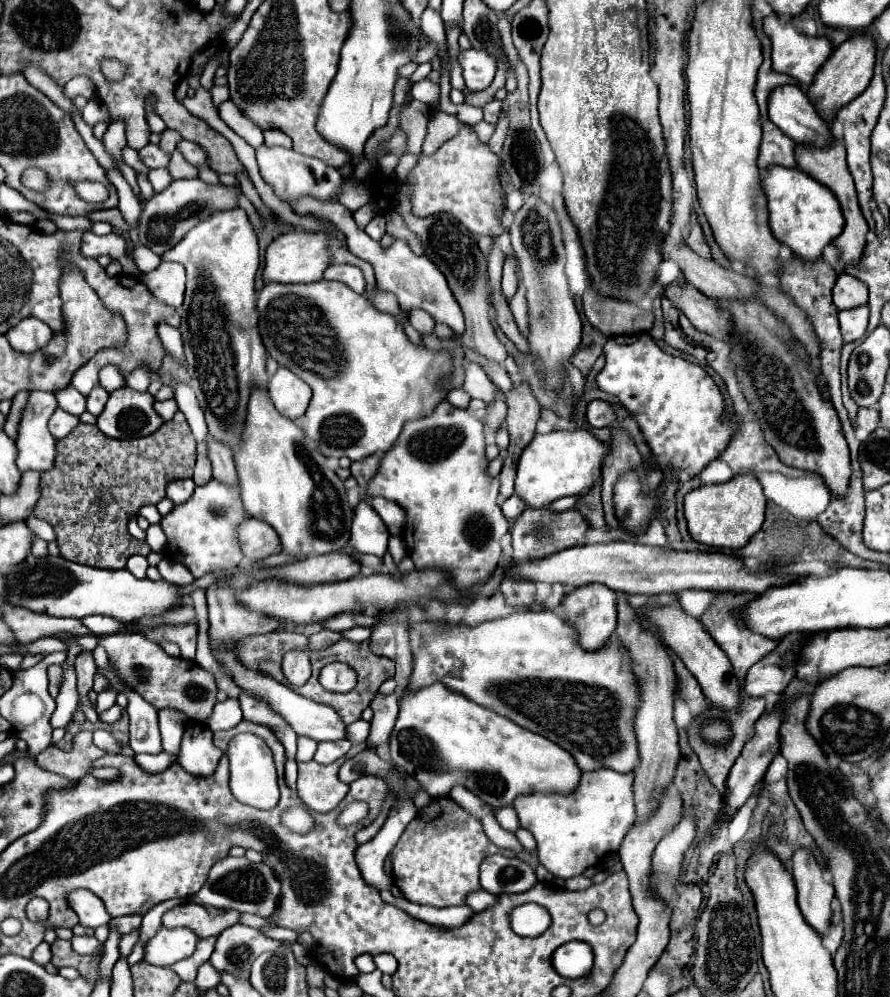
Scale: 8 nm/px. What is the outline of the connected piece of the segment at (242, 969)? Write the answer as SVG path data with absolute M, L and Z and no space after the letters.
M237 923L219 935L209 961L217 971L229 973L241 981L249 981L251 963L255 957L263 951L275 951L277 945L281 943L263 937L259 929Z

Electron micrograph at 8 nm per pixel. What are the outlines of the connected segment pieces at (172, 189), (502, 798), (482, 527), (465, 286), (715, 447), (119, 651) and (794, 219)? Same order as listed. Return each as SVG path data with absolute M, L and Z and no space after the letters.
M179 179L173 181L165 191L155 193L151 199L145 201L145 207L141 211L139 219L139 243L149 247L155 255L161 255L163 251L177 245L189 229L193 229L199 221L209 217L215 209L233 209L237 207L237 195L241 191L237 187L225 187L225 185L209 185L195 179Z
M443 683L413 693L403 689L399 717L391 733L391 759L399 771L415 777L431 797L447 797L455 785L463 785L493 809L511 805L521 793L569 793L581 773L575 759L553 741L469 701Z
M445 399L431 415L407 421L395 445L383 455L367 495L391 499L407 511L411 535L403 539L417 569L447 565L455 569L459 585L471 585L499 565L499 541L509 527L497 505L499 481L487 475L487 465L483 423Z
M401 199L401 205L397 209L401 211L407 227L421 239L421 243L425 247L425 255L431 257L431 261L435 261L435 265L445 275L445 279L465 315L467 329L459 337L461 343L465 347L477 351L479 355L483 355L487 361L495 361L495 363L503 361L507 357L507 353L505 353L503 343L495 335L495 329L491 325L491 315L489 315L491 303L489 303L489 285L487 285L487 257L477 247L477 237L465 225L461 225L461 231L459 231L459 221L449 213L429 215L429 217L413 215L409 199Z
M647 333L609 338L605 357L607 363L597 375L599 389L619 397L621 405L635 415L663 471L685 471L685 475L695 477L721 455L737 425L723 417L723 397L703 368L663 353Z
M139 633L99 635L99 645L107 651L107 657L117 675L123 677L123 681L127 681L127 685L135 689L145 701L149 701L155 709L177 707L181 713L195 721L205 721L211 715L217 685L213 675L201 669L195 661L169 657L157 643L145 641L145 637Z
M775 167L761 181L769 203L769 225L777 241L787 243L795 255L805 261L815 261L823 247L829 245L845 227L845 217L835 193L809 177L801 169Z

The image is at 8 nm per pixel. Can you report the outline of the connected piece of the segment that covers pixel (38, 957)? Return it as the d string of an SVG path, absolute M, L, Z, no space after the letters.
M39 943L39 947L35 947L31 959L35 959L39 965L45 965L51 961L51 949L49 949L49 943Z

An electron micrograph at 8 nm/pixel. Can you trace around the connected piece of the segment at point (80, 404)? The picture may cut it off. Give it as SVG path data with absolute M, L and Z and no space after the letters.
M69 385L67 389L55 393L55 397L57 397L57 403L59 403L59 407L61 407L63 411L67 411L67 413L71 413L71 415L77 415L77 417L79 417L81 413L85 413L85 397L79 395L71 385Z

